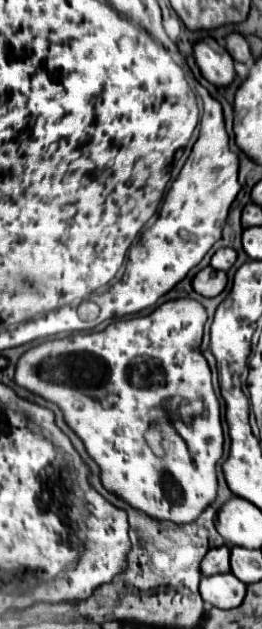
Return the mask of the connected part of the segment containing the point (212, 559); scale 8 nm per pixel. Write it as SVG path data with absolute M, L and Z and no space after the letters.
M226 545L214 547L206 553L204 561L200 563L202 575L214 575L214 573L224 573L230 571L230 549Z

